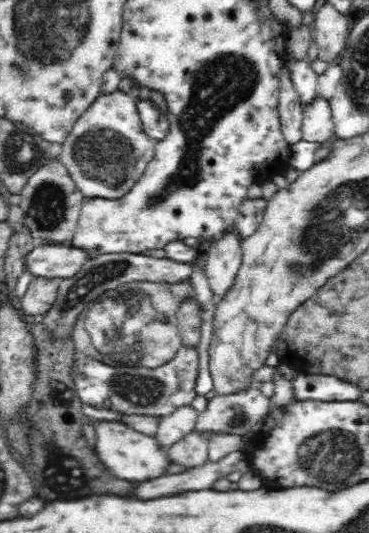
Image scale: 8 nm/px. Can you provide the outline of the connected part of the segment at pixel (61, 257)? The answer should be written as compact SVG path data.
M37 243L32 251L24 256L24 267L28 273L32 273L35 277L44 277L48 279L61 280L72 277L84 263L84 260L90 259L87 253L81 249L74 249L67 243L63 244L44 244Z

